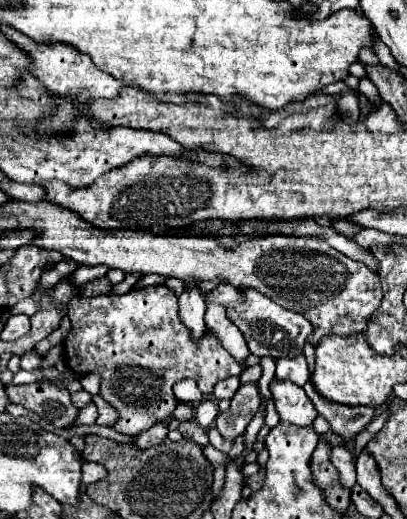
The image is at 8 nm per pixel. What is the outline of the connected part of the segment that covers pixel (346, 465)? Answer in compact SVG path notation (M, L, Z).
M337 445L331 453L331 463L339 469L341 475L341 485L345 485L347 489L351 489L355 485L355 455L349 447L345 445Z

